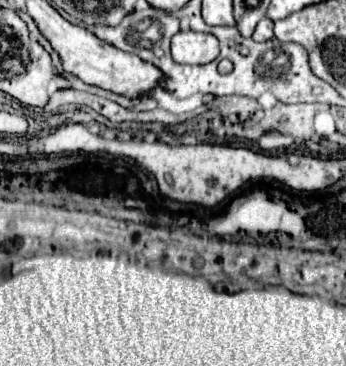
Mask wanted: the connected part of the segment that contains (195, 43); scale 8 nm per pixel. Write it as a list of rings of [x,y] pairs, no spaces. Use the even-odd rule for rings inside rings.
[[[178,32],[172,38],[172,58],[180,64],[208,64],[220,54],[218,38],[202,32]]]

